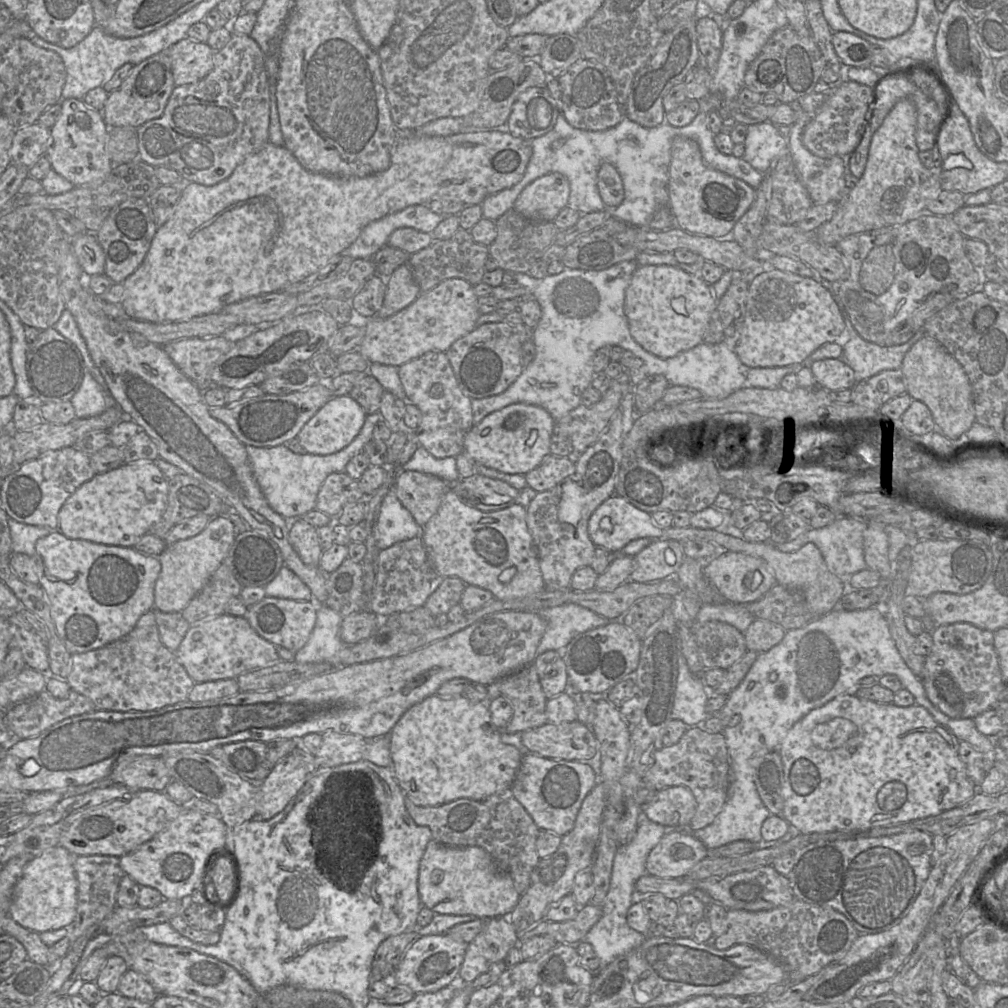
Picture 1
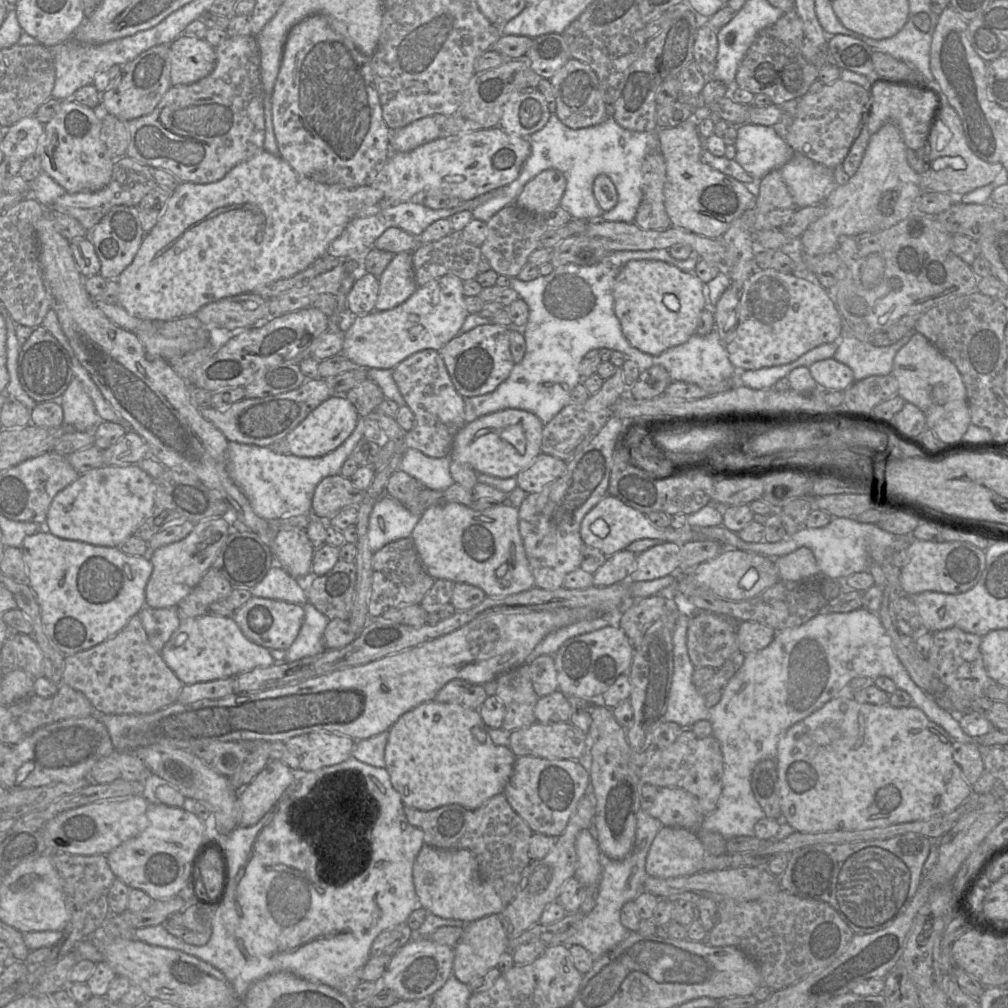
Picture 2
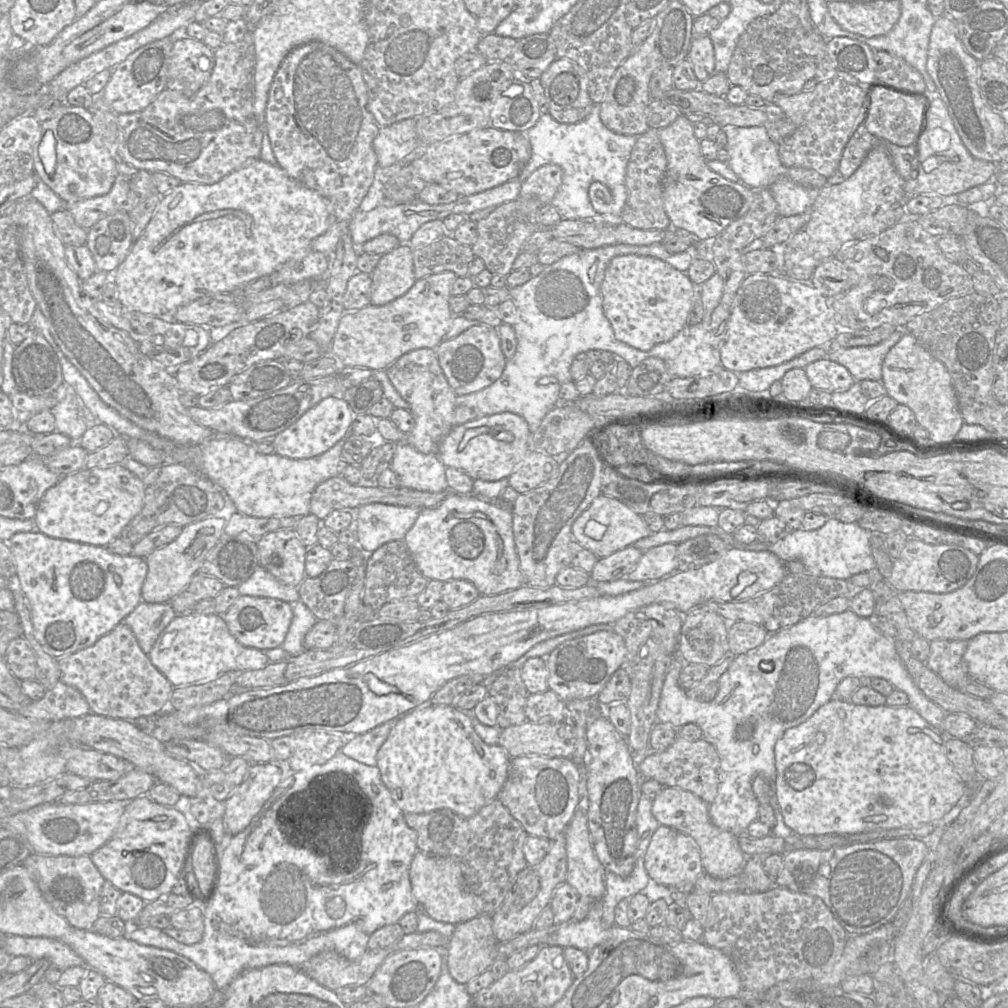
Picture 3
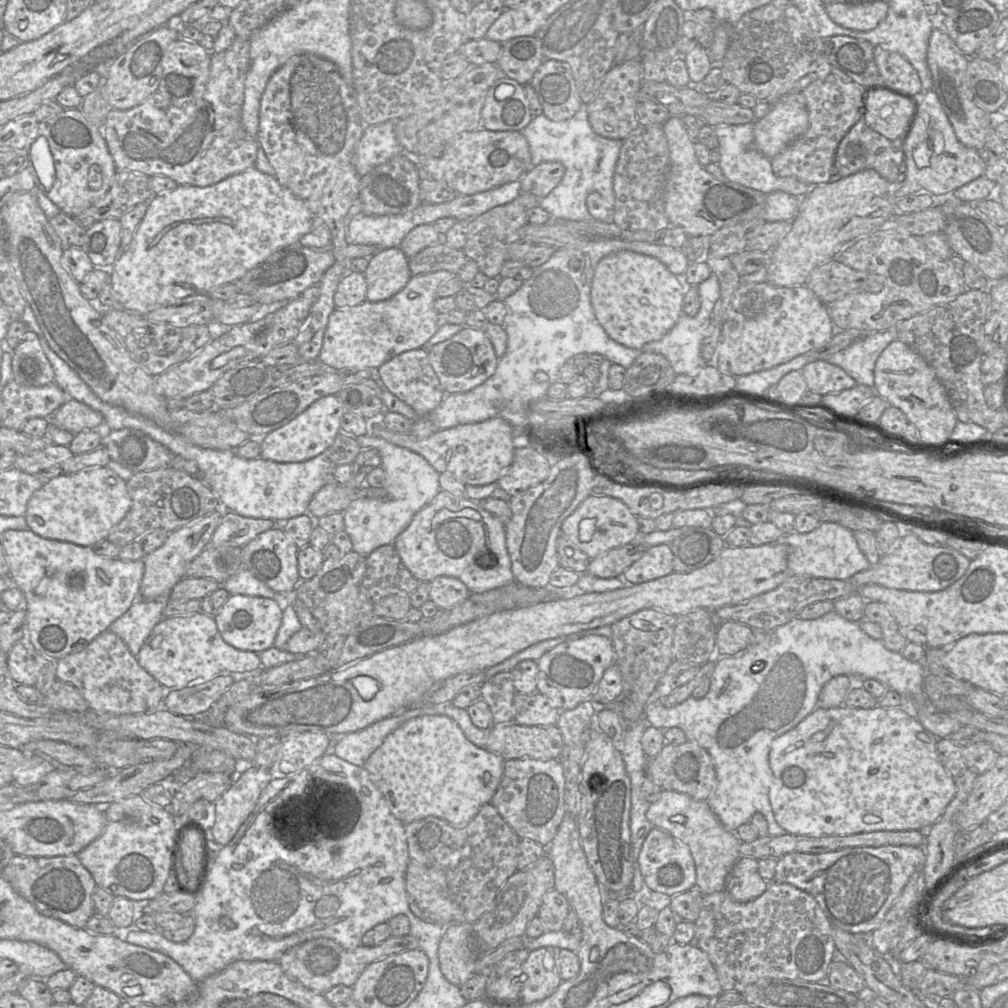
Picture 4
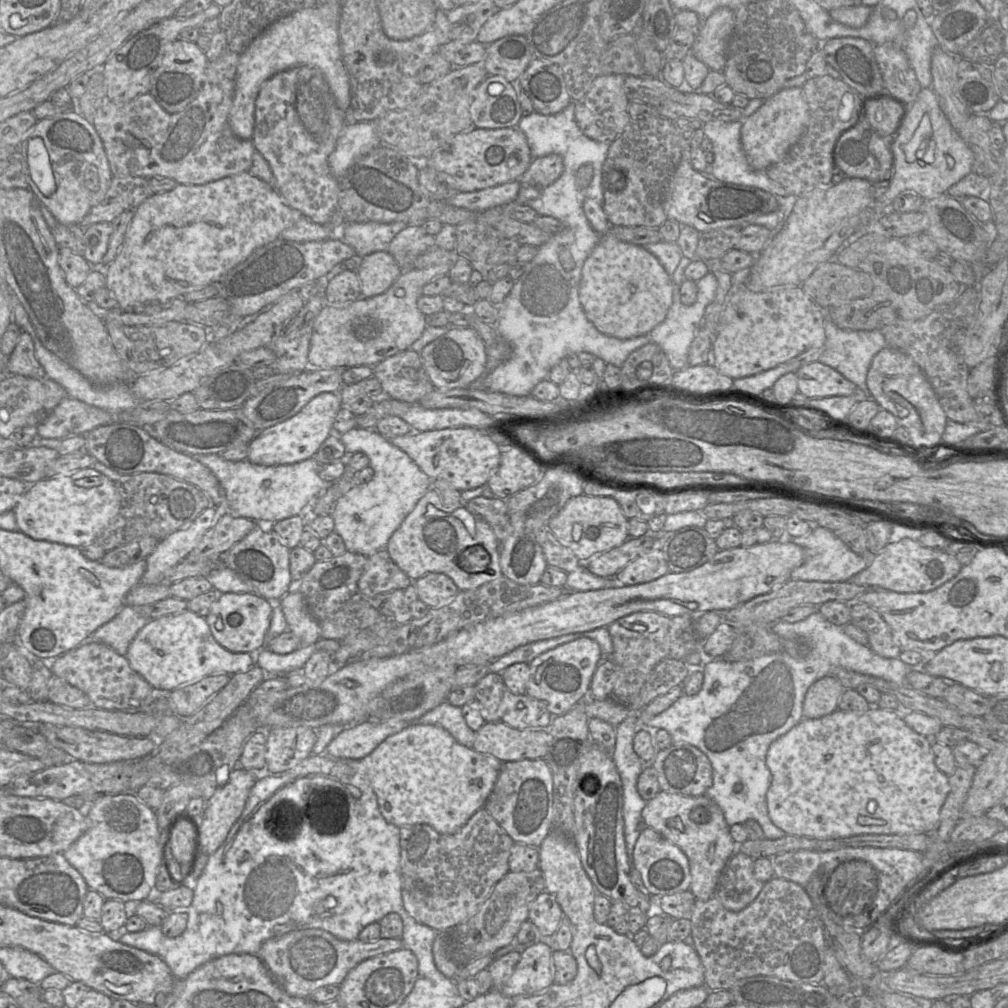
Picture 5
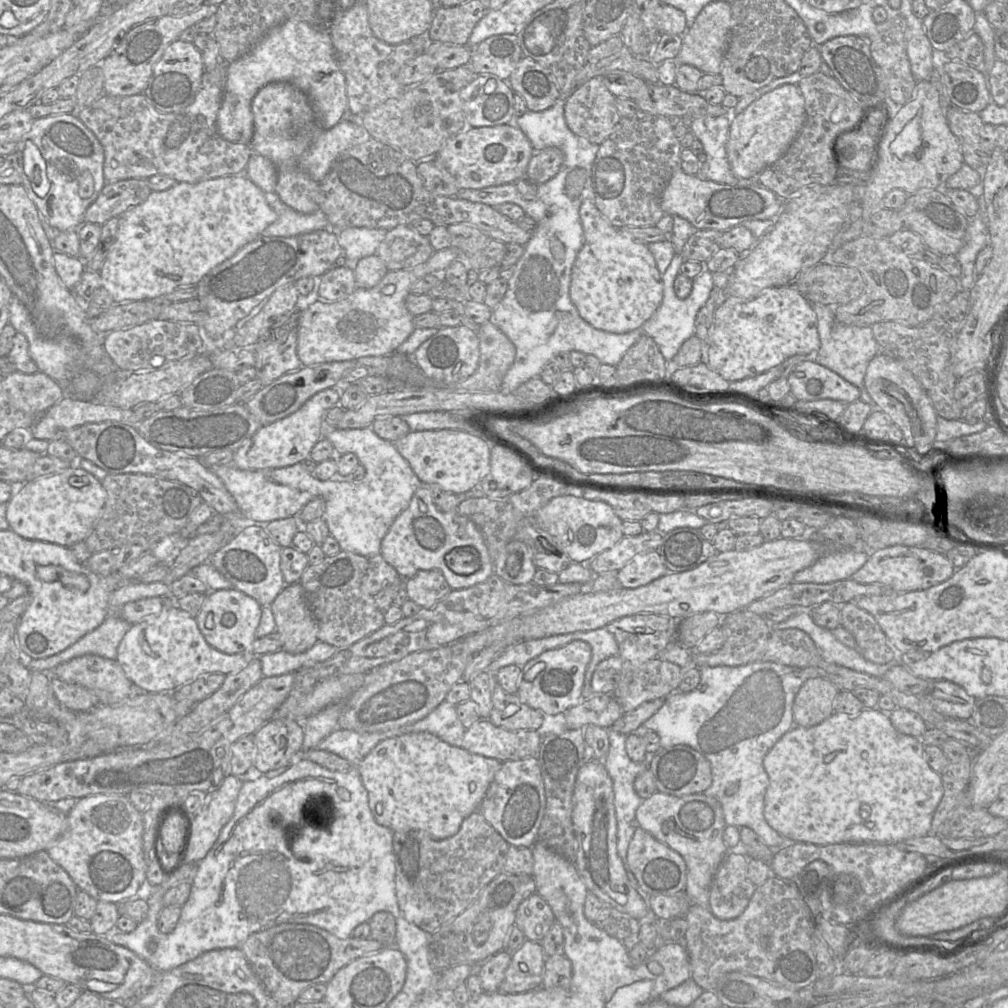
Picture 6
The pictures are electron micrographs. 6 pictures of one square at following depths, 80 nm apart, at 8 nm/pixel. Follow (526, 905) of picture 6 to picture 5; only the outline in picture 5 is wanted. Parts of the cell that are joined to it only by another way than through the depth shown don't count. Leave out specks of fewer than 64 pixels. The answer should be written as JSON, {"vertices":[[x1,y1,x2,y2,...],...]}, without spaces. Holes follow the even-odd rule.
{"vertices":[[544,891,530,904,528,921,533,923,541,936,548,937,557,931,563,911,551,894]]}

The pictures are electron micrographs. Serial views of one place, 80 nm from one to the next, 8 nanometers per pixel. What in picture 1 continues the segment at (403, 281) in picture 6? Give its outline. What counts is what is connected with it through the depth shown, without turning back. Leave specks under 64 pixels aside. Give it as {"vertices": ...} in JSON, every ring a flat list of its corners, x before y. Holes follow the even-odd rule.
{"vertices":[[449,278,420,293,409,306,387,318,371,317,358,350,371,363,399,367,430,351,446,352,461,337,472,332,481,315,473,285,461,278]]}

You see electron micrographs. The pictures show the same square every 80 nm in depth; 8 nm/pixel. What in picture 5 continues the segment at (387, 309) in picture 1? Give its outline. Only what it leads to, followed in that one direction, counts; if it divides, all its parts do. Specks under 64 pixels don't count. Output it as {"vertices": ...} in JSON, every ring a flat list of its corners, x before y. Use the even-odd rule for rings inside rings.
{"vertices":[[387,251,374,252,362,257,358,269,361,296,369,298,384,293,402,272]]}

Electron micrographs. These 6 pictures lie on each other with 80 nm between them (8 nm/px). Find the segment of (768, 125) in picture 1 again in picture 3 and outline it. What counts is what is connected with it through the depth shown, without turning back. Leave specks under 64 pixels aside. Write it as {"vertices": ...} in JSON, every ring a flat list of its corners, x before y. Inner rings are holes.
{"vertices":[[723,126,721,128,727,137,727,164,740,178,741,183,750,189,768,188,779,177,787,177,807,189,821,189,827,184,827,178,813,169,784,166,778,154,779,143,769,137,765,126]]}

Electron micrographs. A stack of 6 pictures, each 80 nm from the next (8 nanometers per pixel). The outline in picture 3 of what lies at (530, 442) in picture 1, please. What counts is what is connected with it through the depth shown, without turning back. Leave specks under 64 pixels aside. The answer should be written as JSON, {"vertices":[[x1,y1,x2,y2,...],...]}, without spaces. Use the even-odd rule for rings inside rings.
{"vertices":[[502,412,454,426,440,443,437,456,444,466,456,468,473,480,508,479,530,450,531,431,517,414]]}

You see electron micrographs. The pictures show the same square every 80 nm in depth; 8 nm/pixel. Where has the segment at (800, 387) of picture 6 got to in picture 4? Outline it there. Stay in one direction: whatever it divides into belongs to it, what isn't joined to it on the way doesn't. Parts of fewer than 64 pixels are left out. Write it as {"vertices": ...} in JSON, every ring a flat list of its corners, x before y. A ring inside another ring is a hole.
{"vertices":[[826,360,807,363,801,373,808,389,820,395,842,392,857,384,841,367]]}

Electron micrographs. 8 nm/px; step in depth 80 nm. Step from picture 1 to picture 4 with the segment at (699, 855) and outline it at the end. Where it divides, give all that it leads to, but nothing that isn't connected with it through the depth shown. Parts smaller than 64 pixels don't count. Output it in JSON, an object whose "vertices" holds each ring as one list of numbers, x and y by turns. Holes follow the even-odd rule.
{"vertices":[[654,827,649,832,637,861,644,883,652,891,673,897,696,888,696,868,689,849,663,830]]}

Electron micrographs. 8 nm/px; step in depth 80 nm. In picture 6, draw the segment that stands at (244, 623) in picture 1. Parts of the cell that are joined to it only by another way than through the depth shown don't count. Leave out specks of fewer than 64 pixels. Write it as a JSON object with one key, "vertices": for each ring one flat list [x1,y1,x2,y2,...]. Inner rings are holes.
{"vertices":[[171,604,159,614,131,625,118,646,116,661,137,691,173,693,183,685,203,675,238,673,247,666,250,657,252,656,249,656,249,654,226,654,210,646,199,630,196,618,178,608,175,604]]}

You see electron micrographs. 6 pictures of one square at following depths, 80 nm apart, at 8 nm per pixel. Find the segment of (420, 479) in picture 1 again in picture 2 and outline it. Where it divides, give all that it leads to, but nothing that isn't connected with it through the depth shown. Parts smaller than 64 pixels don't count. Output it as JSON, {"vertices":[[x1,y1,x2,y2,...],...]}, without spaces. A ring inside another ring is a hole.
{"vertices":[[398,469,388,479,385,495,395,499,411,513,421,517,426,510,420,501,420,494,423,489,428,488]]}

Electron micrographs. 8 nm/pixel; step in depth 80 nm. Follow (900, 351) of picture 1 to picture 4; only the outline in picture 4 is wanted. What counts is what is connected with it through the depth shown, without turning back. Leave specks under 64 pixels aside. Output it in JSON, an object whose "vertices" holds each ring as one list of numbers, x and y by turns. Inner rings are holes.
{"vertices":[[894,328,867,333,844,350,828,357,826,361,841,367,857,384,874,387,876,361,894,340,896,340]]}

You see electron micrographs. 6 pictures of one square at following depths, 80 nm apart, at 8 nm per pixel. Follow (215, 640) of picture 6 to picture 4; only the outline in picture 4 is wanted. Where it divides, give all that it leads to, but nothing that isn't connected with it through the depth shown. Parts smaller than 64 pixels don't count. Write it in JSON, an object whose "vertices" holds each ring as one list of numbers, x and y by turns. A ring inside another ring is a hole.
{"vertices":[[230,595,214,616,222,639,242,651,260,653,274,645,282,621,283,605,273,599,246,595]]}

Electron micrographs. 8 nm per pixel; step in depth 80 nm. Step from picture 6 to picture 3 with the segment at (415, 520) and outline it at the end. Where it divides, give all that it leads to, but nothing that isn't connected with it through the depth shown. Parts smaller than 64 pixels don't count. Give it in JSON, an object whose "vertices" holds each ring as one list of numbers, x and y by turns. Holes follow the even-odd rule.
{"vertices":[[452,493,436,507,422,509,403,541,418,570,429,581,465,580,472,583,481,596,497,595,525,585,513,537,512,512,476,495]]}

